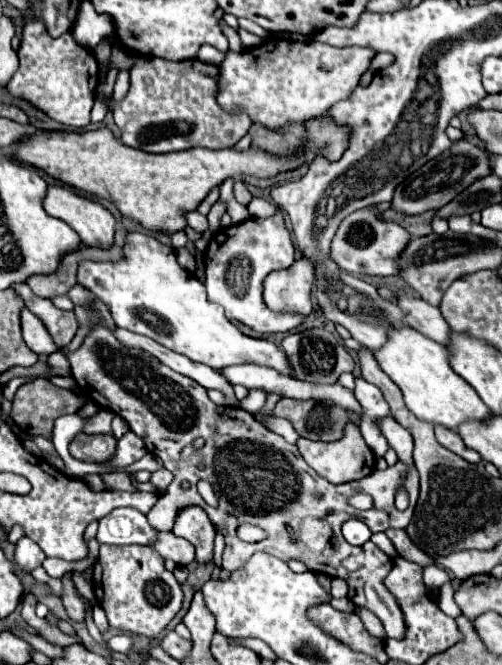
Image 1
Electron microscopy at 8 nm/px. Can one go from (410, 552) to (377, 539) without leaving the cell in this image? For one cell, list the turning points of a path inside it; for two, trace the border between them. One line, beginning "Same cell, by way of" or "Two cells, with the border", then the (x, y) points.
Two cells, with the border (384, 532), (387, 535), (387, 538), (389, 538), (390, 543), (392, 543), (392, 545), (395, 547), (398, 557)

